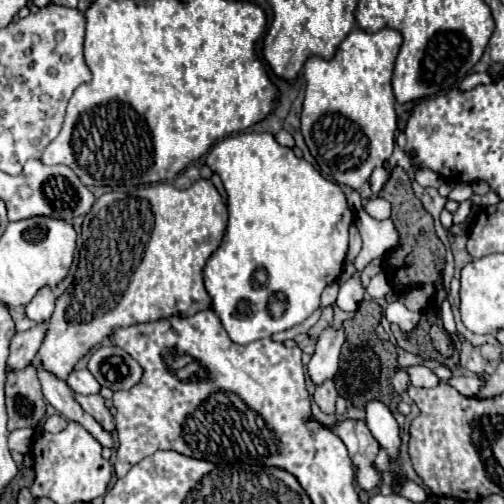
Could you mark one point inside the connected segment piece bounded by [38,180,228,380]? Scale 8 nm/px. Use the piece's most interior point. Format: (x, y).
(164, 236)

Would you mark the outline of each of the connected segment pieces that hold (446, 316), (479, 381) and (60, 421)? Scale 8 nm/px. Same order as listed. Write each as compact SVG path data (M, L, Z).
M445 298L444 301L442 302L441 310L442 310L441 319L446 331L449 332L450 334L458 334L456 330L454 316L451 310L451 304L448 302L447 298Z
M460 376L460 378L454 378L456 382L452 382L450 386L454 386L460 394L464 396L476 396L478 394L478 388L482 388L484 384L484 378L478 378L478 376Z
M52 414L52 416L48 416L46 422L44 422L44 430L46 430L46 432L60 432L60 430L66 428L66 424L68 424L68 422L66 422L60 414Z

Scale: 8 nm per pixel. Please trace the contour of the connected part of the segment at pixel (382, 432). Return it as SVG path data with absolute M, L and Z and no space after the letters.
M382 402L366 404L366 424L378 444L386 448L390 456L396 456L400 450L400 428L392 412Z

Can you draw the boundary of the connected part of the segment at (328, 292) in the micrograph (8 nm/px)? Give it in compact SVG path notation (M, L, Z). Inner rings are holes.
M330 284L326 286L321 294L321 305L320 307L326 307L332 305L332 302L336 301L338 295L338 284Z

